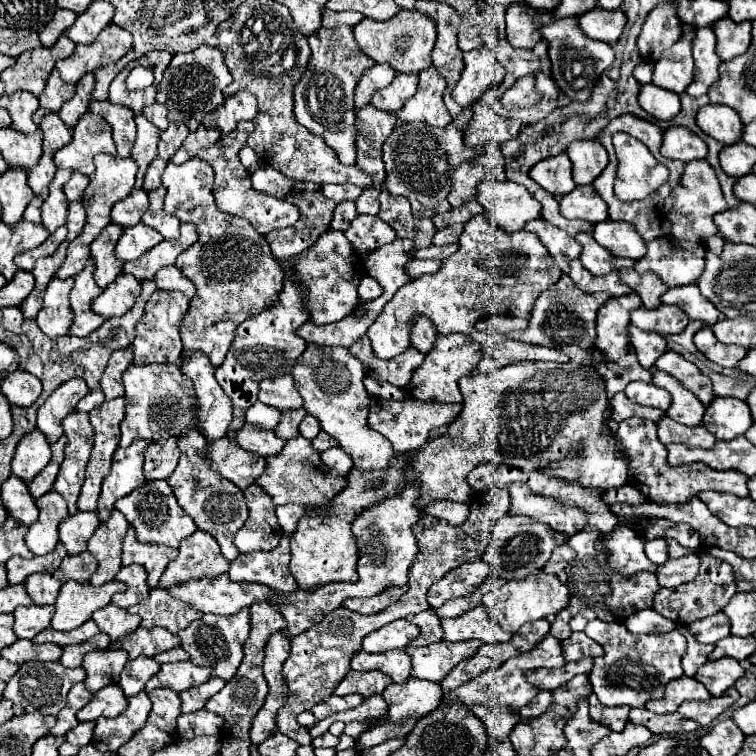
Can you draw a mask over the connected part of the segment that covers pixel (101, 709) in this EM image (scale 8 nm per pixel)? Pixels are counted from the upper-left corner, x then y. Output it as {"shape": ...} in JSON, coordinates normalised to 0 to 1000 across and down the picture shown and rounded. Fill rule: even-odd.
{"shape":[[[146,905],[135,913],[130,913],[124,918],[124,923],[101,944],[106,955],[114,955],[114,952],[130,952],[132,947],[138,950],[151,950],[156,944],[161,944],[167,939],[167,921],[164,915],[159,913],[159,907],[153,905]]]}

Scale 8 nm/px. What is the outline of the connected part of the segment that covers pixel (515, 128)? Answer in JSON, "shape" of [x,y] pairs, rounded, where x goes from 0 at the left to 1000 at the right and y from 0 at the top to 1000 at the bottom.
{"shape":[[[638,130],[624,138],[624,146],[627,146],[624,159],[614,175],[616,193],[640,193],[648,185],[656,185],[659,190],[664,190],[685,180],[690,161],[659,153],[648,140],[638,138]]]}

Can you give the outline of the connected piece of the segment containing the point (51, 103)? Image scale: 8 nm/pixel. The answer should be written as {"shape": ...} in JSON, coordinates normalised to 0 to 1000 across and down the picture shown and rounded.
{"shape":[[[71,90],[71,95],[66,98],[66,103],[58,114],[58,122],[50,127],[53,130],[53,151],[48,153],[48,164],[53,161],[53,153],[58,148],[77,148],[82,143],[82,138],[87,132],[93,132],[95,124],[98,124],[98,114],[85,108],[79,103],[79,95]]]}

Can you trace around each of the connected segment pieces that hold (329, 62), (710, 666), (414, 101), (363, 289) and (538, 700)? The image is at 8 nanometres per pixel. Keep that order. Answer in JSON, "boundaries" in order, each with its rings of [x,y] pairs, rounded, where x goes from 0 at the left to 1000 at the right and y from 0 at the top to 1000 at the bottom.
{"boundaries":[[[[447,34],[442,40],[421,37],[410,50],[407,58],[413,63],[405,95],[389,114],[389,151],[392,161],[407,169],[413,177],[421,177],[429,183],[429,188],[444,201],[447,212],[452,217],[468,217],[471,201],[468,201],[468,159],[471,159],[471,143],[468,143],[468,116],[484,90],[495,85],[471,58],[471,50],[466,45],[463,34]]],[[[939,873],[923,884],[918,897],[929,902],[942,921],[952,921],[960,910],[971,907],[984,894],[984,884],[974,873]]],[[[569,87],[566,93],[558,93],[553,122],[534,135],[532,148],[526,148],[526,156],[534,161],[556,159],[569,167],[587,169],[598,159],[593,143],[585,135],[587,116],[590,116],[590,106],[585,106],[577,90]]],[[[481,365],[479,368],[479,373],[476,373],[476,378],[474,378],[474,392],[476,392],[476,397],[495,397],[495,394],[500,394],[505,389],[505,378],[492,368],[492,365]]],[[[722,913],[712,915],[709,923],[706,923],[701,931],[696,931],[696,934],[688,937],[690,952],[701,952],[701,950],[706,950],[706,947],[722,942],[722,937],[728,934],[728,926],[730,926],[730,918],[728,918],[728,915],[722,915]]]]}

